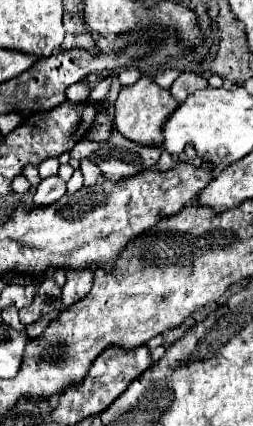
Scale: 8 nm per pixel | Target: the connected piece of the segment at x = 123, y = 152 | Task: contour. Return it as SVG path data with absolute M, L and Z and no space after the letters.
M112 131L112 135L106 141L82 139L70 151L74 159L90 159L92 163L96 163L102 175L114 183L154 167L160 153L162 147L144 147L132 143L118 131Z

